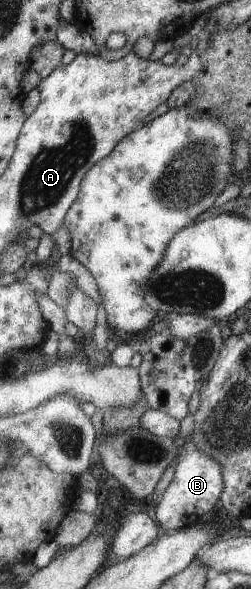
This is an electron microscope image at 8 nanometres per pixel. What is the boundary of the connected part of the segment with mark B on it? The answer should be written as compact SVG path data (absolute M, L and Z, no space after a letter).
M190 449L175 464L174 473L152 515L163 533L188 528L204 513L214 510L218 495L223 491L222 469L217 461L200 450Z

